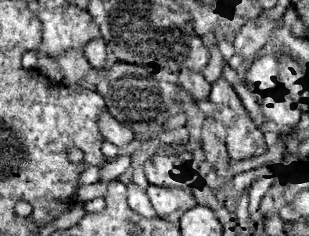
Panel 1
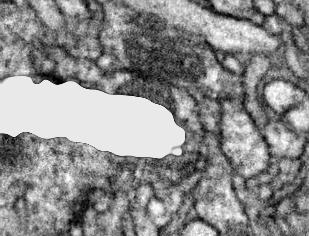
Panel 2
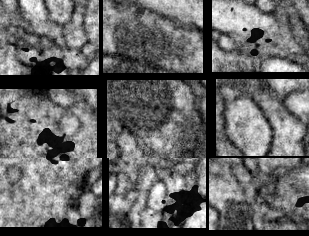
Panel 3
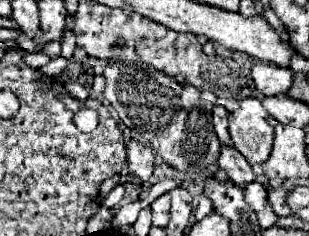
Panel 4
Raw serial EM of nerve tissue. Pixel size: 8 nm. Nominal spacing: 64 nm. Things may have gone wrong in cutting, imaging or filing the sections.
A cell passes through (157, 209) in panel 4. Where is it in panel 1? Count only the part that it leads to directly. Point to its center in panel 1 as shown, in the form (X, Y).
(166, 200)

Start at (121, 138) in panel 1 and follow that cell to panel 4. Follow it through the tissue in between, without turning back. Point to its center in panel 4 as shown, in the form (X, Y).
(140, 158)

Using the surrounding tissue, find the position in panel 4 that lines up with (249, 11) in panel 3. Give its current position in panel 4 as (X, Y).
(233, 16)

